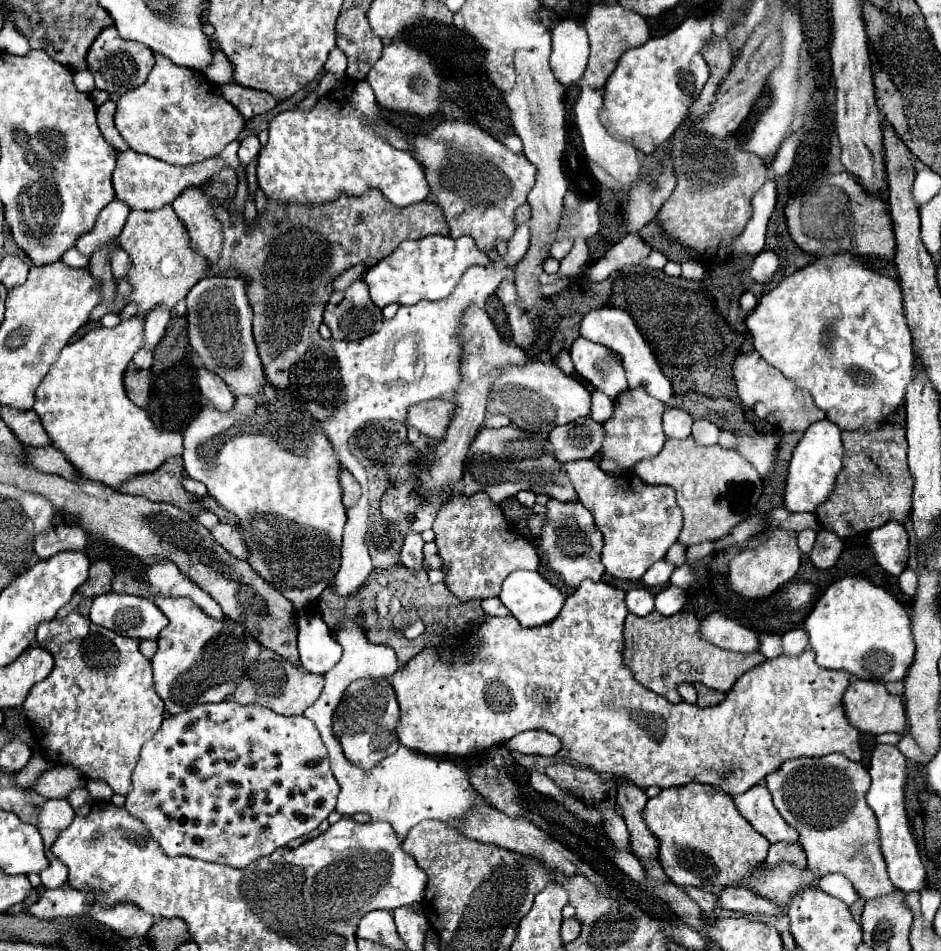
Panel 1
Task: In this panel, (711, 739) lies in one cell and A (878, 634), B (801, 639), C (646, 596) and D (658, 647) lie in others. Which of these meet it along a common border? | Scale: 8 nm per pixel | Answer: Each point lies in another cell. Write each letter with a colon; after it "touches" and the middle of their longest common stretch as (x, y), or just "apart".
A: touches (828, 667)
B: touches (795, 655)
C: touches (625, 603)
D: touches (631, 672)

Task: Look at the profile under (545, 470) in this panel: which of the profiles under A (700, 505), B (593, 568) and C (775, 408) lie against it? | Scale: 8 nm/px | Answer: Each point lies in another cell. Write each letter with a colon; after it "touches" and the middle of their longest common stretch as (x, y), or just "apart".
A: apart
B: touches (562, 501)
C: apart

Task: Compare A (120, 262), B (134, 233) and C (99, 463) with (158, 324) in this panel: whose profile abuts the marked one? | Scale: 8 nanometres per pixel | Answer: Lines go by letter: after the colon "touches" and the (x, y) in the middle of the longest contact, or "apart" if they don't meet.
A: apart
B: touches (157, 306)
C: touches (144, 331)

